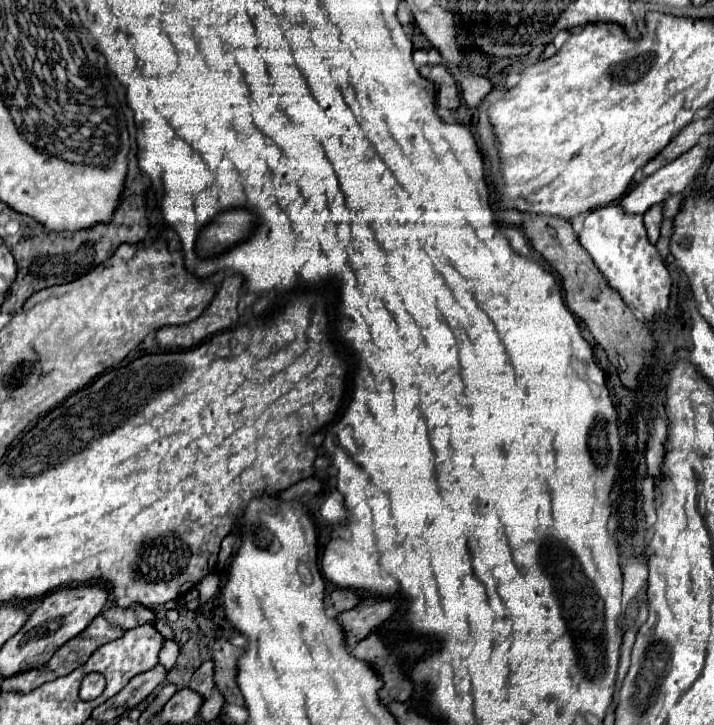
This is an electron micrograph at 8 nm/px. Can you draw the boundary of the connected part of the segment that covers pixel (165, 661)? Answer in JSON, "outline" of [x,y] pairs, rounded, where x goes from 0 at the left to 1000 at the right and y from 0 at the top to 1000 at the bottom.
{"outline":[[[232,881],[232,884],[230,884],[230,892],[224,895],[221,914],[224,914],[232,926],[238,926],[238,923],[244,920],[246,909],[249,909],[249,890],[246,890],[241,881]]]}

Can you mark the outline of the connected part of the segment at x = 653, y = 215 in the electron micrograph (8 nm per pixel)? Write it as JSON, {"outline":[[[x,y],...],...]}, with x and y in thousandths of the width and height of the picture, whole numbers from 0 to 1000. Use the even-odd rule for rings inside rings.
{"outline":[[[919,283],[913,286],[910,291],[902,294],[902,310],[905,310],[905,319],[908,319],[908,330],[919,338],[922,327],[924,327],[924,308],[927,308],[927,291],[924,291],[927,283]]]}

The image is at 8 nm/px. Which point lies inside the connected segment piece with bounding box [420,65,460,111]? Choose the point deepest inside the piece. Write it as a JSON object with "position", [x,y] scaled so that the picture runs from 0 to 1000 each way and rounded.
{"position":[626,132]}

